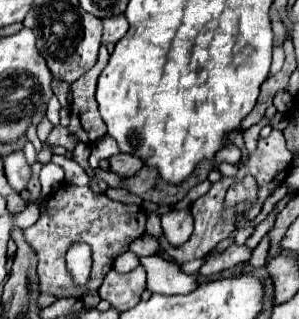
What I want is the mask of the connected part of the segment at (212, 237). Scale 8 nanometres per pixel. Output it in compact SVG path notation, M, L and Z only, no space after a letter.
M221 178L219 182L211 184L211 190L201 196L199 200L193 202L191 206L191 214L195 218L195 230L191 234L191 238L183 244L183 246L171 246L165 238L159 238L159 252L163 254L161 258L169 260L169 262L175 262L175 264L185 264L189 260L195 260L195 258L203 258L207 256L221 240L229 238L233 234L233 208L227 208L225 210L225 192L231 184L231 178Z

